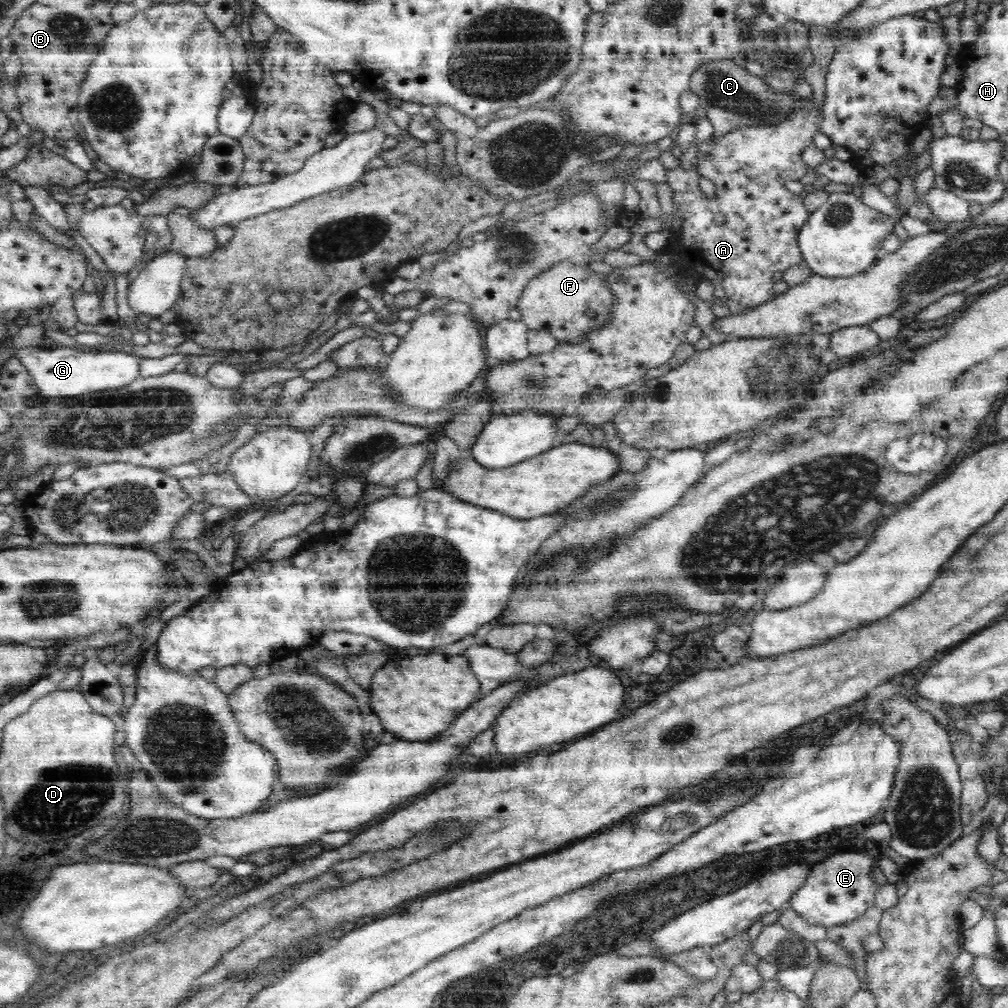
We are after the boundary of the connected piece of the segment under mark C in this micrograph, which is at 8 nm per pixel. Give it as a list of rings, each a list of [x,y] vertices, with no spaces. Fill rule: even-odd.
[[[721,59],[707,62],[690,75],[689,90],[695,92],[713,124],[713,136],[721,137],[744,126],[776,126],[790,118],[796,110],[801,93],[777,93],[761,78],[742,68],[738,60]]]

